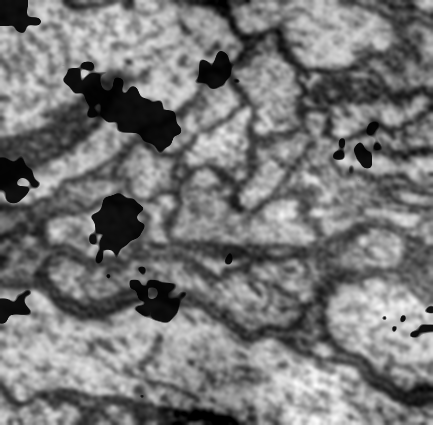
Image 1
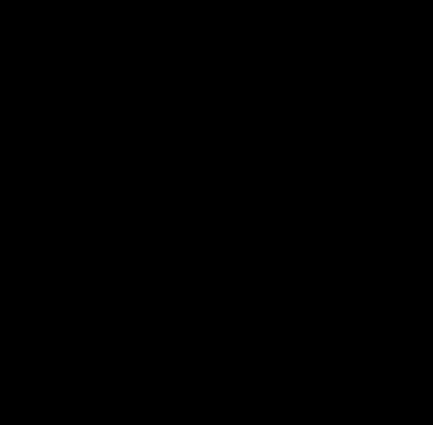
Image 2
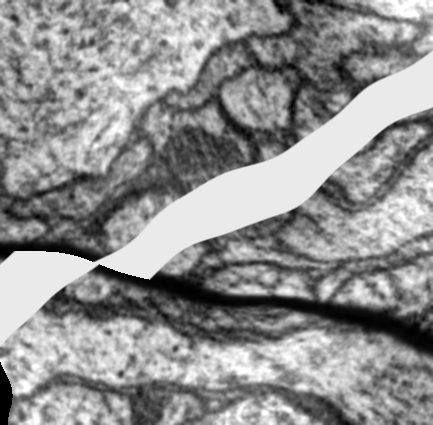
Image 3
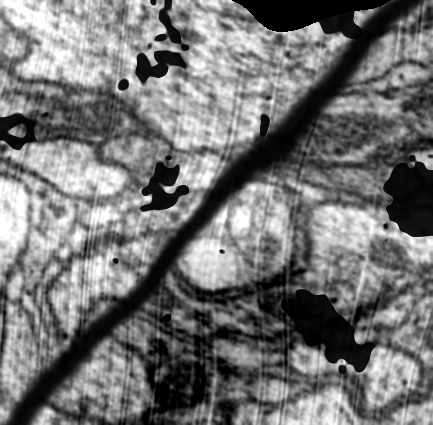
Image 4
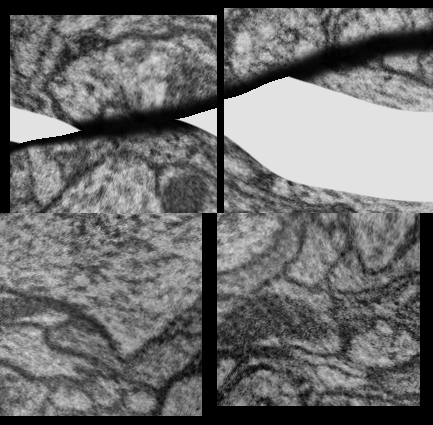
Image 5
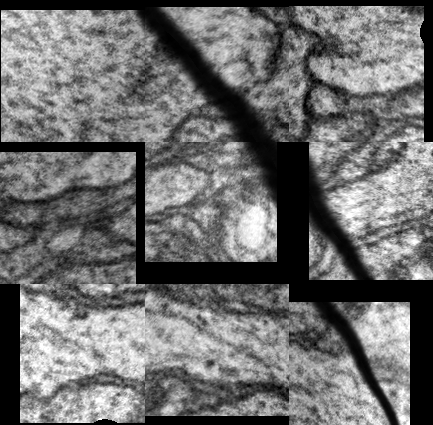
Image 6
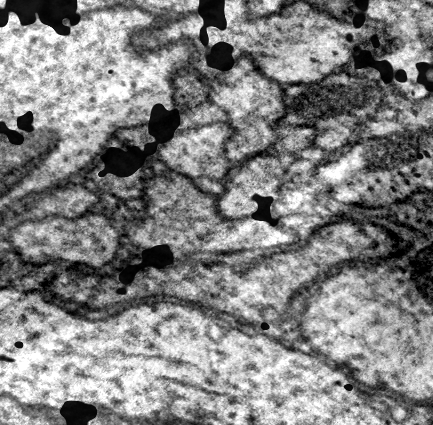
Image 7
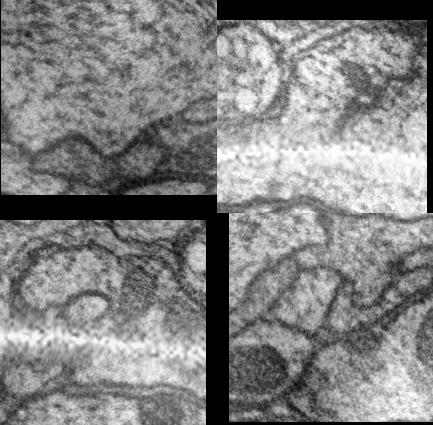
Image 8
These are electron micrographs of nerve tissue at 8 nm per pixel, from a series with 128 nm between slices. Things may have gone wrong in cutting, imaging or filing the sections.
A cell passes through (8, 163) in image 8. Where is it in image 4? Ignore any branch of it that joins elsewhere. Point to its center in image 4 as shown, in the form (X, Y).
(73, 168)

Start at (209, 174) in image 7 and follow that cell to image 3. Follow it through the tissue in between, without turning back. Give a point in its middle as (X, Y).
(261, 101)

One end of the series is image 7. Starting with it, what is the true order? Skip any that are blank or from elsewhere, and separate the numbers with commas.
7, 1, 6, 3, 8, 5, 4

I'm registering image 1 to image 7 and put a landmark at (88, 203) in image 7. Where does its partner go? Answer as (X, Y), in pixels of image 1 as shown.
(93, 199)

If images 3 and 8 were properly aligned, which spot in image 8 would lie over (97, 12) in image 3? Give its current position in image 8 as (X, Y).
(111, 11)

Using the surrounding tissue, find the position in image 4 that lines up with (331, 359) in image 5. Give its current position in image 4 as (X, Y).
(325, 170)

